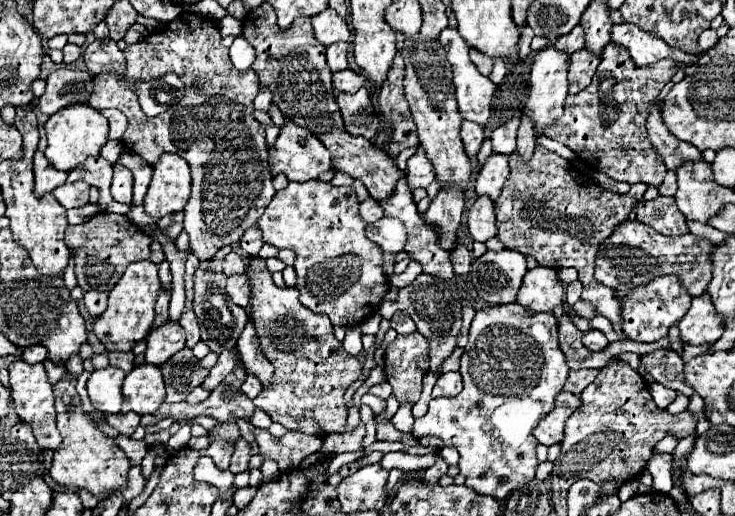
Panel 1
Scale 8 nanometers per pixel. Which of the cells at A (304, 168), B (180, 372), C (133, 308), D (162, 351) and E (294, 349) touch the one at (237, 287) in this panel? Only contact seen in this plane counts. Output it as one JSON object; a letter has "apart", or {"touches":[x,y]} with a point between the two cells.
{"A":"apart","B":"apart","C":"apart","D":"apart","E":{"touches":[251,289]}}

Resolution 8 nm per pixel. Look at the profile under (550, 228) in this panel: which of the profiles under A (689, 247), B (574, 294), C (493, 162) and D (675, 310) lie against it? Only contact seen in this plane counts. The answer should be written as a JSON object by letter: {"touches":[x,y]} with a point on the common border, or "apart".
{"A":{"touches":[595,258]},"B":{"touches":[581,288]},"C":{"touches":[506,178]},"D":{"touches":[621,313]}}

